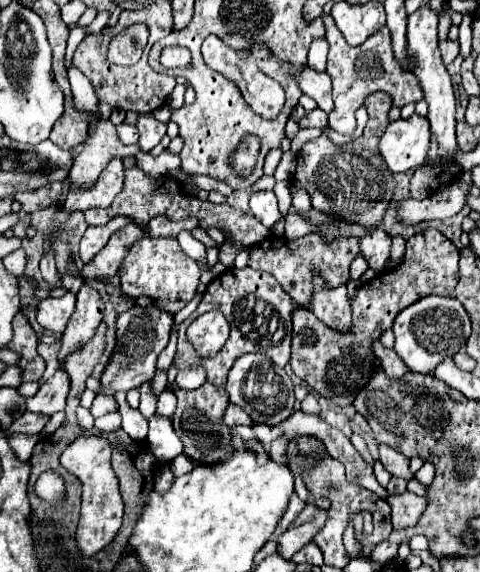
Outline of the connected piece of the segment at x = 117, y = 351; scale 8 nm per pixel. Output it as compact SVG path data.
M154 304L146 308L132 306L128 312L120 314L116 320L116 346L100 378L114 378L114 392L128 392L152 380L156 374L156 358L168 344L170 326L172 314L158 310Z

